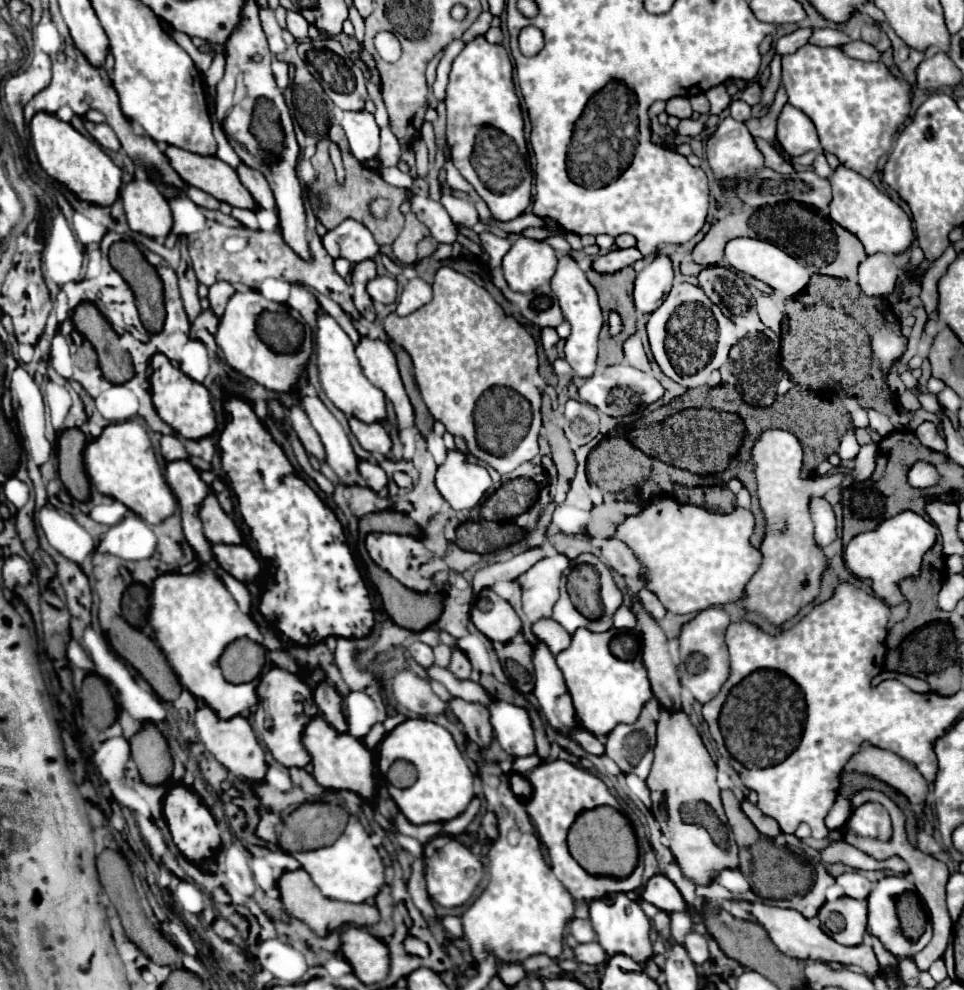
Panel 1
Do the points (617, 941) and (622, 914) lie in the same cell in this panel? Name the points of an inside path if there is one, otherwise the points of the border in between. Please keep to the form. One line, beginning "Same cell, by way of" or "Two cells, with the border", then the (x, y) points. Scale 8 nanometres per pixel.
Same cell, by way of (620, 928)

